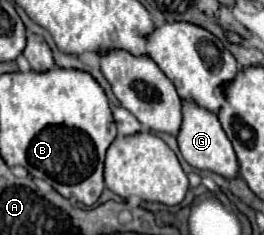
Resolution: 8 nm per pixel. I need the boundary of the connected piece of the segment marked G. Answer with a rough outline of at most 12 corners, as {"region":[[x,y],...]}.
{"region":[[184,102],[178,146],[196,170],[238,176],[216,114]]}

